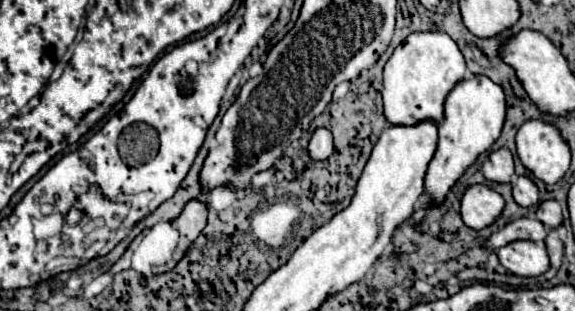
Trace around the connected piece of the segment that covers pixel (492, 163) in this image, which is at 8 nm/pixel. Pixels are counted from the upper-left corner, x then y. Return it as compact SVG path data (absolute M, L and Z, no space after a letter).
M500 148L496 152L492 152L484 164L482 164L482 174L486 180L490 182L510 182L514 176L514 160L508 148Z

